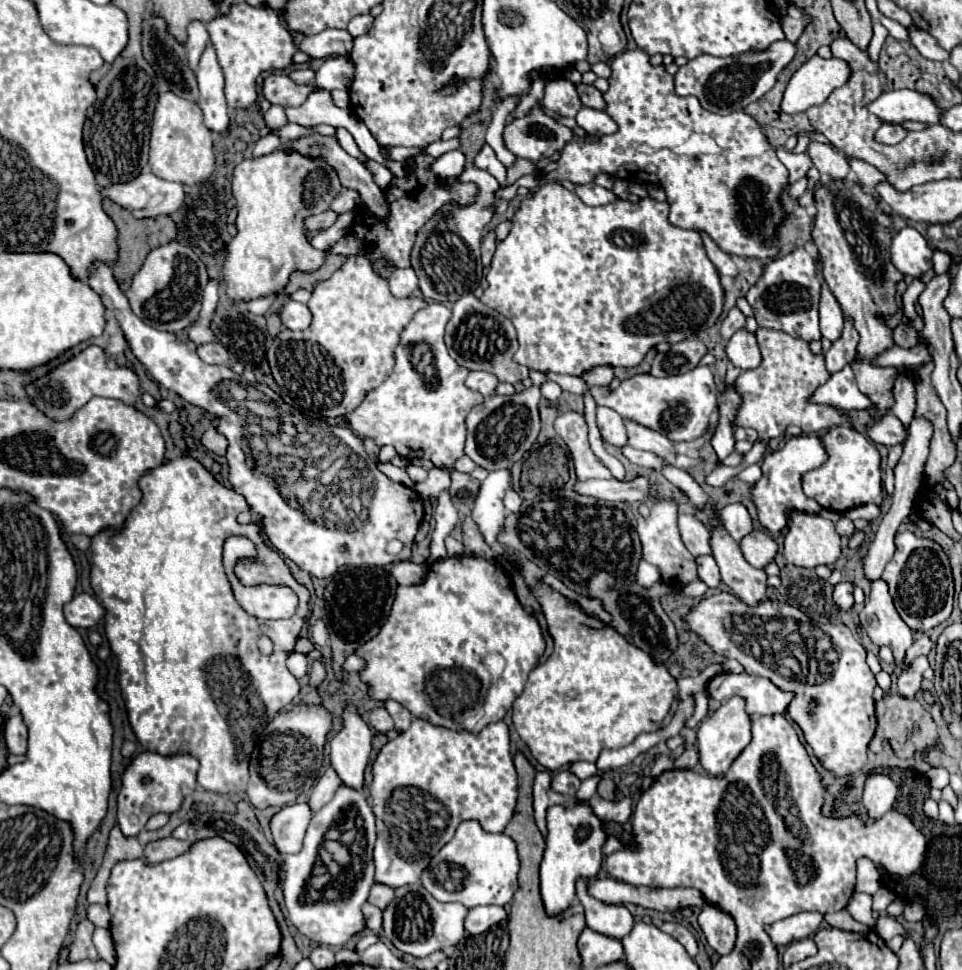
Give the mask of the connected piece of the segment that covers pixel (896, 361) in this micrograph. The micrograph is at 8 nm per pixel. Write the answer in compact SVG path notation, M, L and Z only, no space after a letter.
M916 345L912 349L904 349L904 347L890 347L884 353L876 355L872 365L876 367L896 367L896 369L908 369L908 367L918 367L922 363L930 361L930 353L924 345Z

